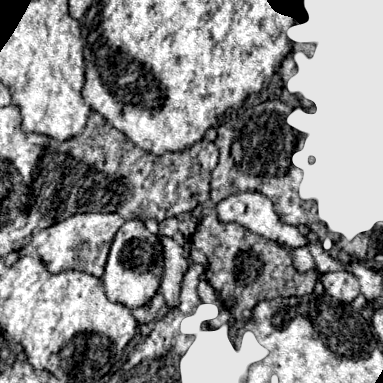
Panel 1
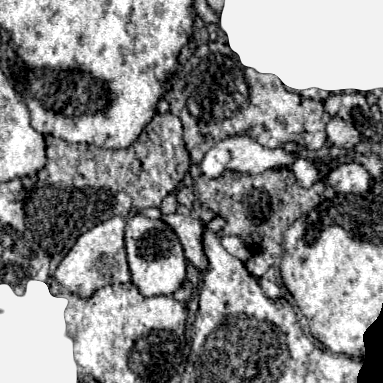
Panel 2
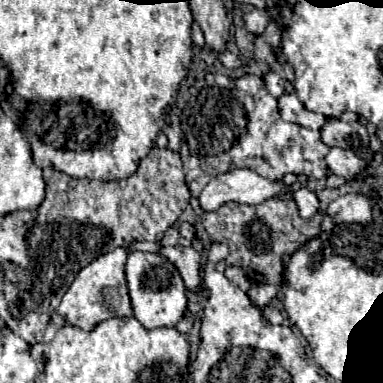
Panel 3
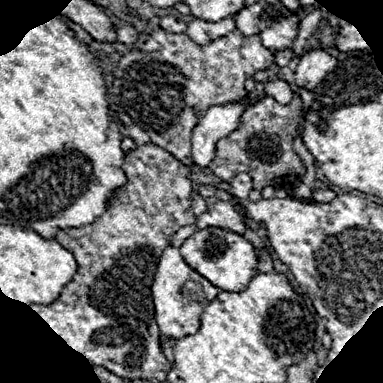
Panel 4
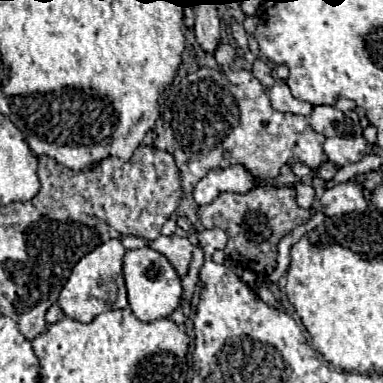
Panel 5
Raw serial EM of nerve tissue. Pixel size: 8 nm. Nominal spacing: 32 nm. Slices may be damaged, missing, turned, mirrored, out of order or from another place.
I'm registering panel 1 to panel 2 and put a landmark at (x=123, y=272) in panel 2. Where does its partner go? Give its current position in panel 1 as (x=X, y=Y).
(x=97, y=266)

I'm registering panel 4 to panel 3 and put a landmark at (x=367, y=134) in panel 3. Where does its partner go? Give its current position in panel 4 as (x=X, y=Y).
(x=277, y=0)

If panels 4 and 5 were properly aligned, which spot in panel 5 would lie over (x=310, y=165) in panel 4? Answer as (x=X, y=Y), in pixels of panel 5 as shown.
(x=279, y=270)

